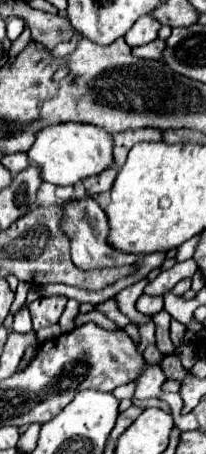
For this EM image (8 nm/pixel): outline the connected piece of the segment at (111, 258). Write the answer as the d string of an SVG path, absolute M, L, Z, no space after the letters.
M83 197L79 201L73 201L73 203L69 203L63 209L63 229L71 237L73 263L79 269L83 269L83 271L139 263L139 257L137 255L131 255L131 253L115 253L115 249L111 249L105 243L105 237L107 237L107 215L103 213L103 209L99 207L97 201L91 201L91 197Z

